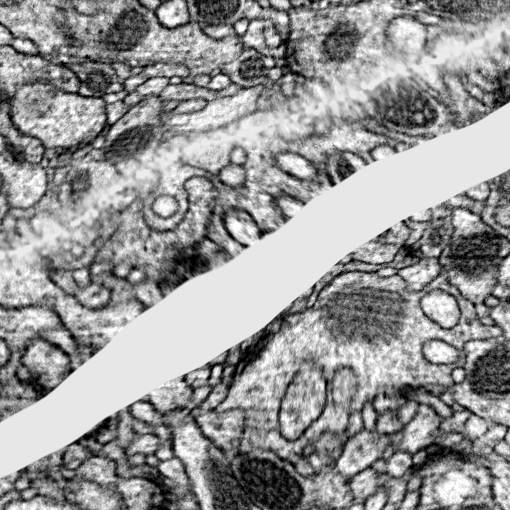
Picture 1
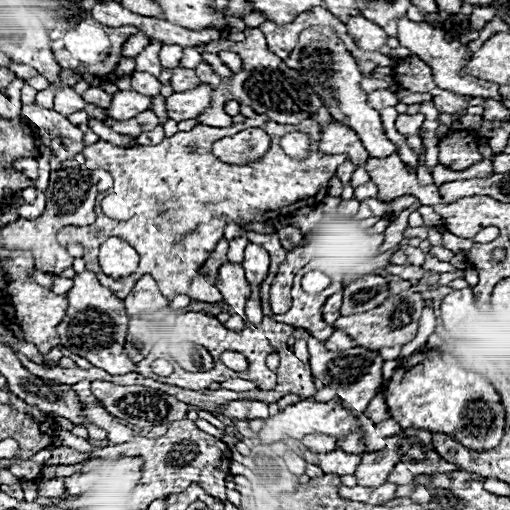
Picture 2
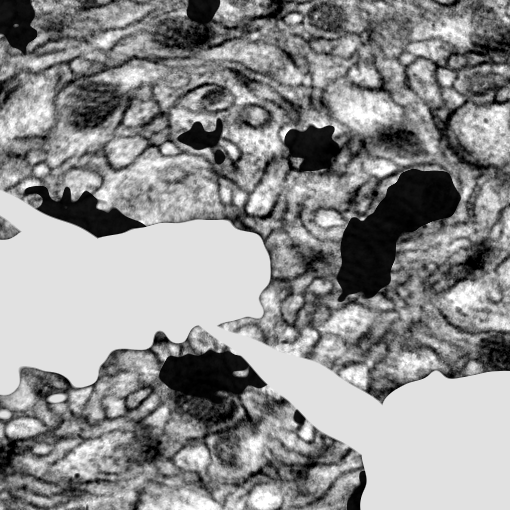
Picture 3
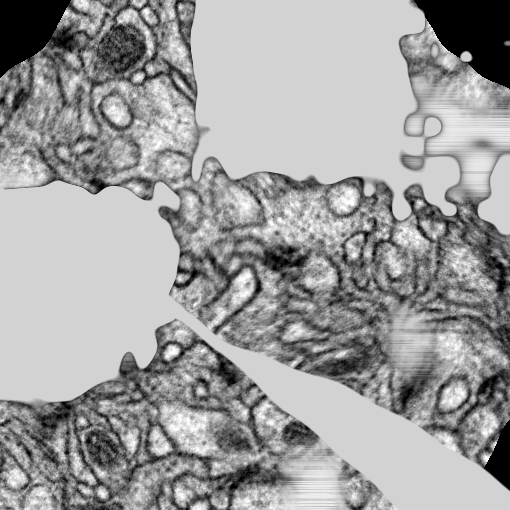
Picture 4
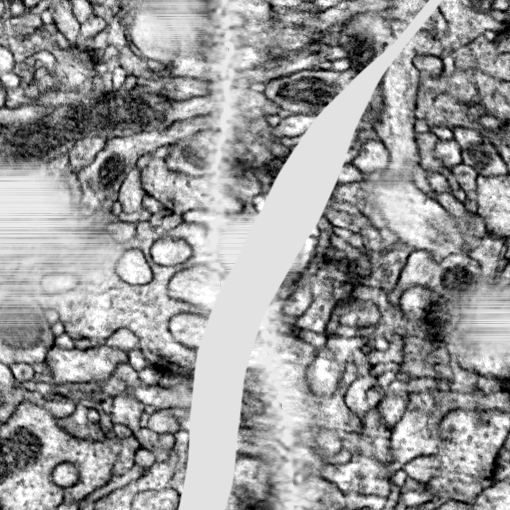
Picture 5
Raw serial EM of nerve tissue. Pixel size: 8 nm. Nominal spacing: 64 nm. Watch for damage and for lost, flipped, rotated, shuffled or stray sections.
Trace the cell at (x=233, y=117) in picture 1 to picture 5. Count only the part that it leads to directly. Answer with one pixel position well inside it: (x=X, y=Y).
(x=421, y=222)

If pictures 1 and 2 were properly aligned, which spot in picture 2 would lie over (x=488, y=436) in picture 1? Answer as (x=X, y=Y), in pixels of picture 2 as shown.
(x=53, y=94)

